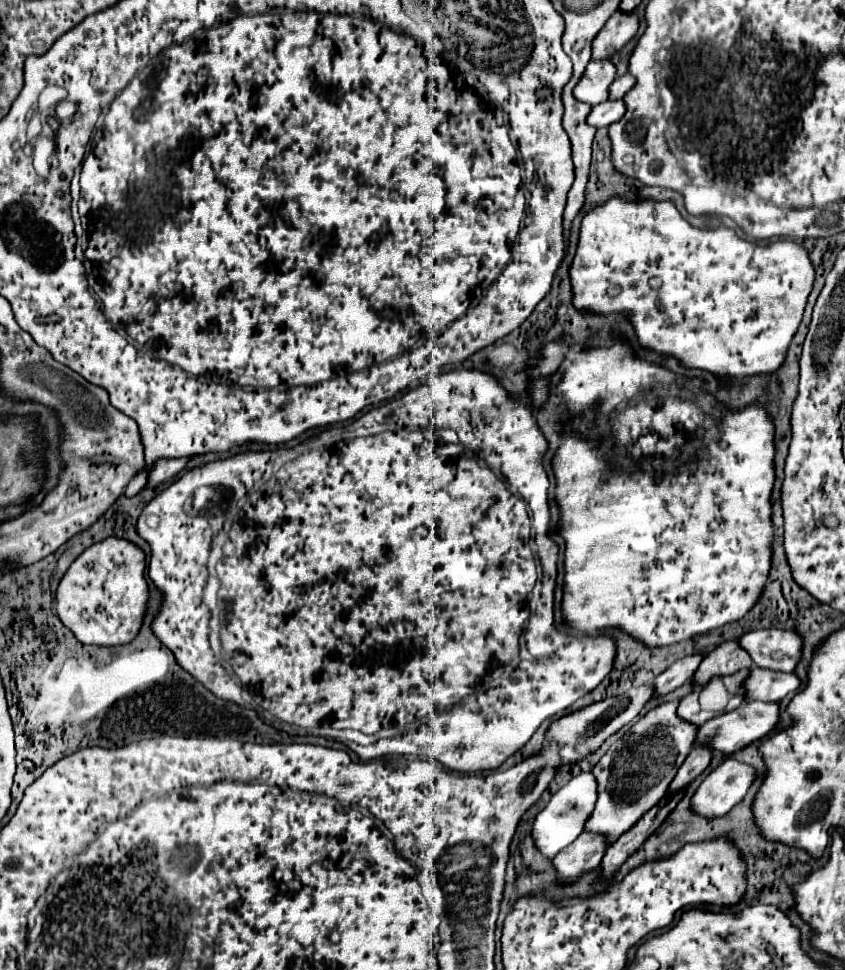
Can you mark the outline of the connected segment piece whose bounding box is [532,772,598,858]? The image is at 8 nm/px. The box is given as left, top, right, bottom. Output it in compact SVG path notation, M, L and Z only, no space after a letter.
M582 772L574 776L568 784L564 784L556 794L552 794L548 806L538 812L532 824L532 840L538 852L546 858L554 858L560 850L564 850L570 842L574 842L584 830L584 822L596 804L596 778L590 772Z

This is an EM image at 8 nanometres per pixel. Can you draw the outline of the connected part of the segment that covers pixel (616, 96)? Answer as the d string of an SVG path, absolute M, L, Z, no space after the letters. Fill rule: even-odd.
M624 74L624 76L620 76L620 78L616 78L616 82L612 82L612 86L610 86L610 100L620 100L632 86L636 84L636 78L634 76L630 76L630 74Z

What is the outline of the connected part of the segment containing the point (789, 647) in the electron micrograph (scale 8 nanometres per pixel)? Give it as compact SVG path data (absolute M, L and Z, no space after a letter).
M752 630L746 632L738 644L750 654L758 668L776 672L792 672L800 660L802 640L798 634L788 630Z

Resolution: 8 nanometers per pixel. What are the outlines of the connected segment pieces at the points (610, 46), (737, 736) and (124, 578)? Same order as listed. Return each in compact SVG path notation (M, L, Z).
M616 12L612 18L604 24L604 30L592 40L592 60L610 58L612 52L618 52L624 44L630 42L630 38L638 30L638 18L634 14Z
M748 702L744 706L738 706L732 712L726 712L722 716L712 718L710 722L704 722L696 730L696 742L694 746L706 746L712 752L722 752L722 754L732 754L766 734L770 734L778 724L778 704L774 702Z
M106 538L86 548L72 562L56 590L56 612L62 624L70 628L82 644L130 644L142 628L150 598L148 582L144 580L144 562L144 550L124 538Z

